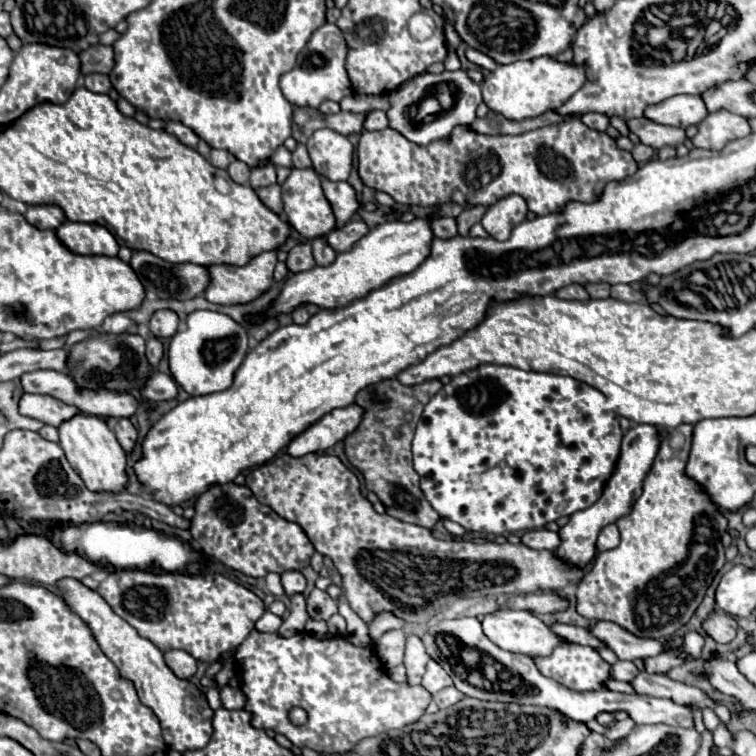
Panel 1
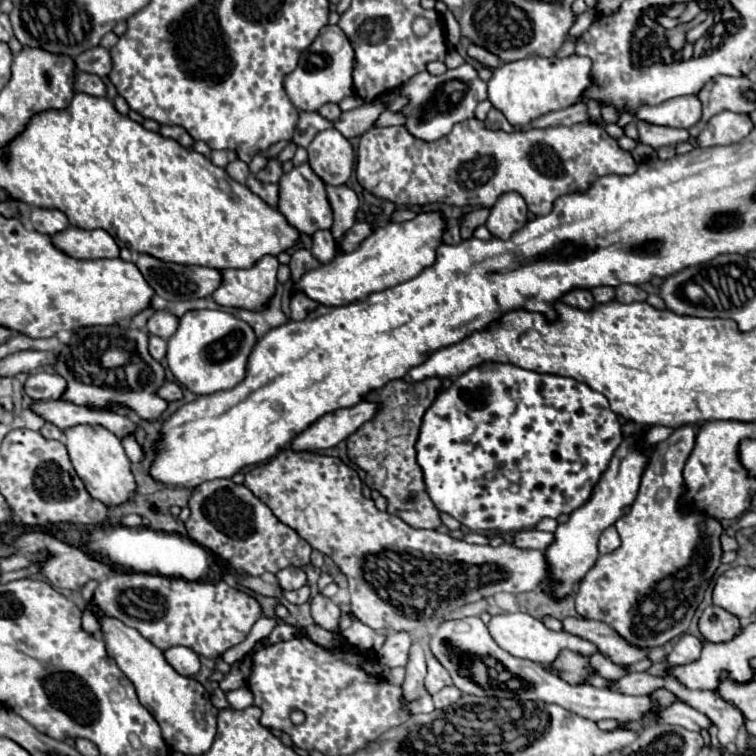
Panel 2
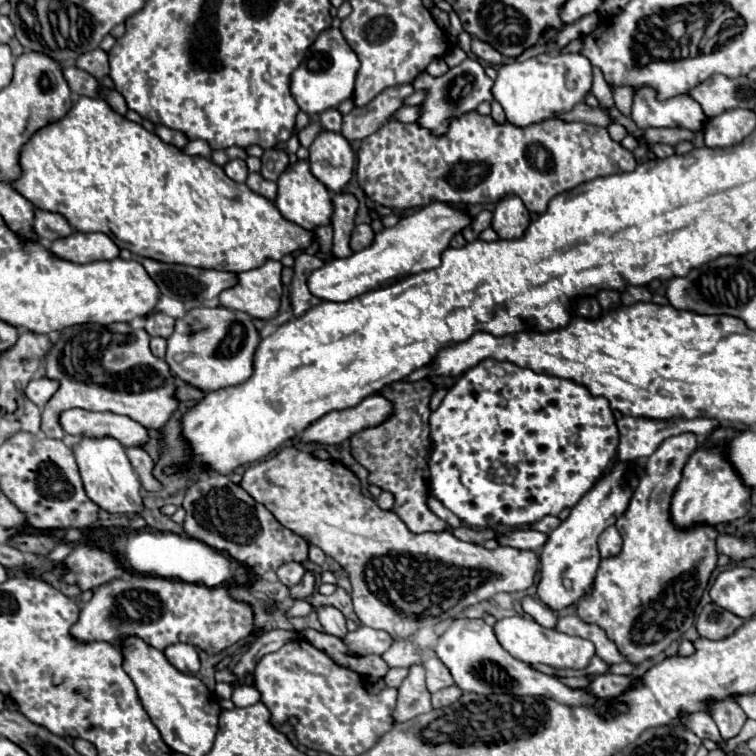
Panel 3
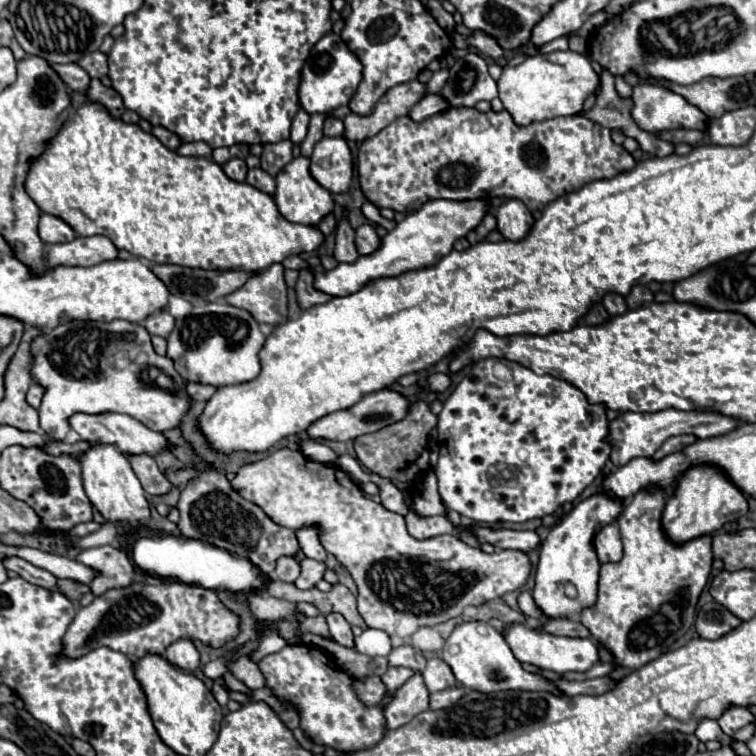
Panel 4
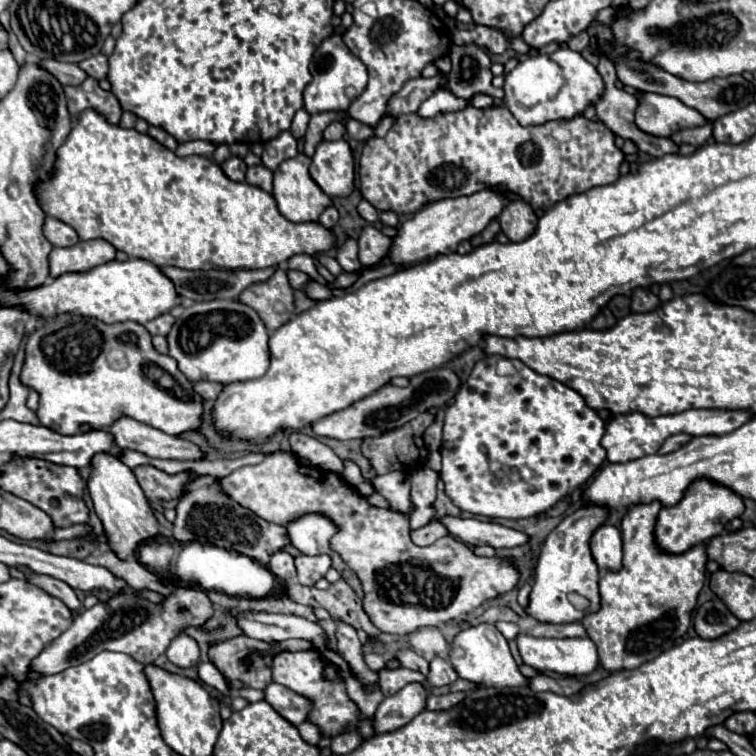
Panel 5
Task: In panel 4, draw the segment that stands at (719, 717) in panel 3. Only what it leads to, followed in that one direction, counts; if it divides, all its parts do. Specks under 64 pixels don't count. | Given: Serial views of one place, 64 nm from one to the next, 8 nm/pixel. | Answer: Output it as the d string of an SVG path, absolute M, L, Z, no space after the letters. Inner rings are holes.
M742 706L726 708L724 714L718 718L718 724L720 724L722 732L728 734L728 736L732 736L734 732L738 732L740 728L744 728L750 722L754 722L754 716L750 716L750 712Z

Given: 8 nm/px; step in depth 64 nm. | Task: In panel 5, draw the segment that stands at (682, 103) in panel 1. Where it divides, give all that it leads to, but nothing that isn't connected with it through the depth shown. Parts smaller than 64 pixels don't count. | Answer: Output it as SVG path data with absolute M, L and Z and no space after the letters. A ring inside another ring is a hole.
M640 92L640 94L642 94L642 98L638 100L638 108L636 108L636 126L646 134L670 136L672 132L678 132L684 128L704 126L708 122L698 110L682 104L674 96L664 96L664 94L656 94L656 92Z

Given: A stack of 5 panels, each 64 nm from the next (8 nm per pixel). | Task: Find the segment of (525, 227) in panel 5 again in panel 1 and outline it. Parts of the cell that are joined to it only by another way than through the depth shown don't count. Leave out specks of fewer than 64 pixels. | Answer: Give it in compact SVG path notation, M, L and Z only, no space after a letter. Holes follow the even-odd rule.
M506 196L502 200L498 200L496 204L488 206L486 214L482 216L482 226L484 230L496 238L496 240L508 240L512 230L526 220L528 208L526 202L522 200L522 196Z

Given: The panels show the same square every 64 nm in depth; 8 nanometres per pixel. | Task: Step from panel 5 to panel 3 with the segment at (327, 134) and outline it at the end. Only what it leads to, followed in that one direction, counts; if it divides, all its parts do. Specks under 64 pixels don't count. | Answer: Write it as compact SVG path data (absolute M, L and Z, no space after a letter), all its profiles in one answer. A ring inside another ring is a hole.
M328 108L320 114L320 122L324 126L324 130L332 130L332 132L340 132L340 124L342 124L342 114L338 112L338 108Z

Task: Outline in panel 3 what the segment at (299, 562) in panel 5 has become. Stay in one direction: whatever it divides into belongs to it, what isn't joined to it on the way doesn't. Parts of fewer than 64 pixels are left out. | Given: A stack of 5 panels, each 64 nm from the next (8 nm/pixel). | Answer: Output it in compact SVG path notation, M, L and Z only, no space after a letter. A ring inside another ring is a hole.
M306 572L302 582L290 590L290 598L292 600L306 600L312 592L314 592L314 576L310 572Z

